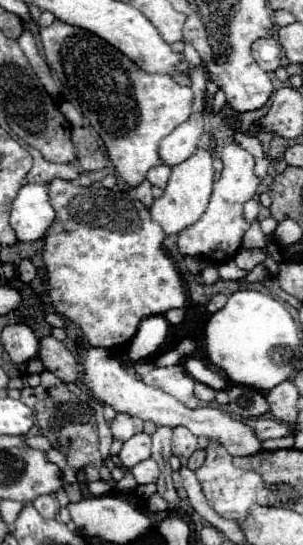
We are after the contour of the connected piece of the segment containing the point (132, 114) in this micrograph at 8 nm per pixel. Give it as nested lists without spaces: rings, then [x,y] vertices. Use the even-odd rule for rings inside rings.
[[[55,21],[49,27],[39,27],[39,37],[43,43],[47,65],[69,87],[71,95],[79,101],[83,115],[89,119],[91,127],[101,135],[105,147],[109,151],[109,159],[113,161],[117,173],[131,187],[139,185],[151,167],[161,165],[161,159],[157,155],[159,141],[165,135],[169,135],[175,127],[185,123],[185,119],[189,119],[191,101],[193,101],[191,89],[177,85],[169,75],[141,71],[129,57],[125,57],[121,51],[117,51],[115,47],[111,47],[97,35],[93,35],[85,29],[67,25],[63,21]]]

